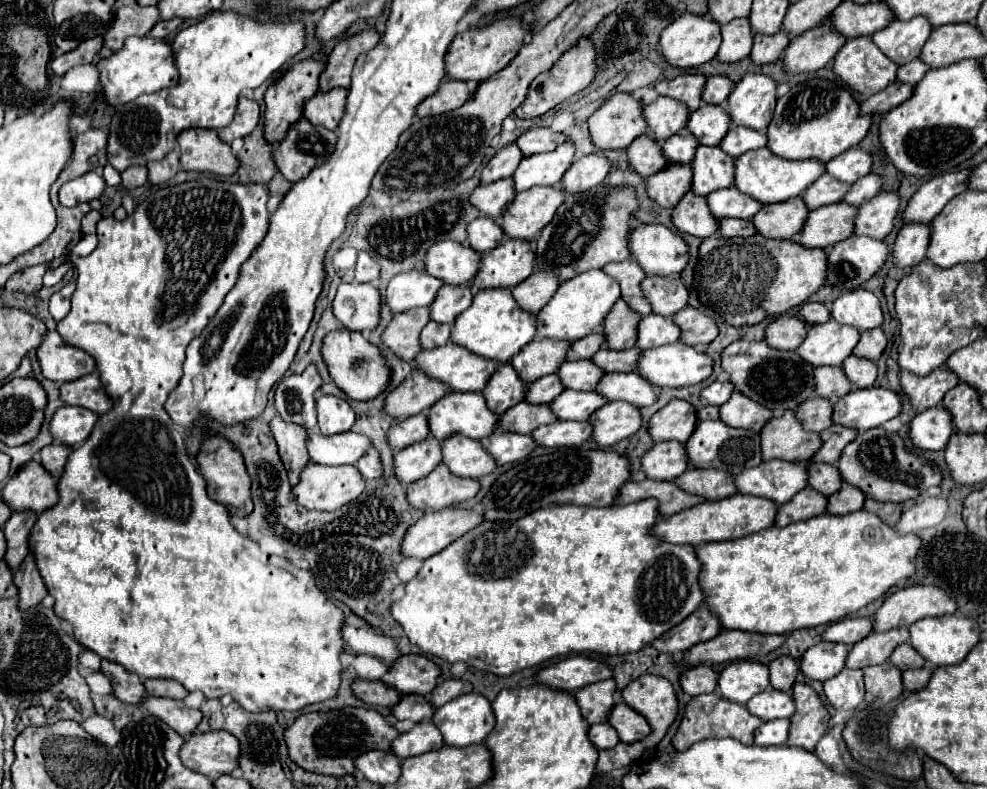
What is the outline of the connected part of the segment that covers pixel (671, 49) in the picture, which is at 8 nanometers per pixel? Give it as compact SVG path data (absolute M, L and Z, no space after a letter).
M684 14L660 36L660 52L670 66L688 70L710 62L720 46L720 26L706 18Z

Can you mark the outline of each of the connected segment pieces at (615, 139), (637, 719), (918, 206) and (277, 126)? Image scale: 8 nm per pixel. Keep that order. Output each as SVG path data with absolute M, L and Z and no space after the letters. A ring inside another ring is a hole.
M614 94L590 118L590 138L598 150L626 148L634 138L644 134L642 104L630 94Z
M624 702L616 704L616 708L612 708L612 716L608 716L608 724L612 724L616 728L620 740L628 742L628 744L646 738L646 734L650 732L650 726L644 720L644 716L634 712ZM642 722L644 722L644 730L642 730Z
M968 170L950 172L944 176L936 176L920 186L920 190L910 198L902 222L904 224L930 224L936 214L960 192L966 190Z
M302 60L302 62L294 64L284 76L280 76L276 80L276 88L274 90L266 92L266 96L264 96L264 102L266 102L264 132L266 132L266 138L270 142L282 140L282 136L288 130L288 126L302 118L302 104L304 104L304 100L308 100L310 96L314 96L318 92L318 76L324 72L324 68L326 68L324 62Z

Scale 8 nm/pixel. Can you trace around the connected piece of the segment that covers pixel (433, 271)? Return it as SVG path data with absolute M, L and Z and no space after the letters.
M444 240L434 244L424 256L424 272L444 280L444 284L466 284L478 270L480 254L468 246Z

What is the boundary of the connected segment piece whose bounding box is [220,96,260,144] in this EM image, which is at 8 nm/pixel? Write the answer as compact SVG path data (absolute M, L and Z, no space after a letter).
M240 96L236 116L234 116L232 124L228 124L226 128L220 130L220 138L224 142L228 142L228 144L234 138L244 138L258 126L258 120L260 120L258 104L254 100L250 100L250 98L246 98L246 96Z

